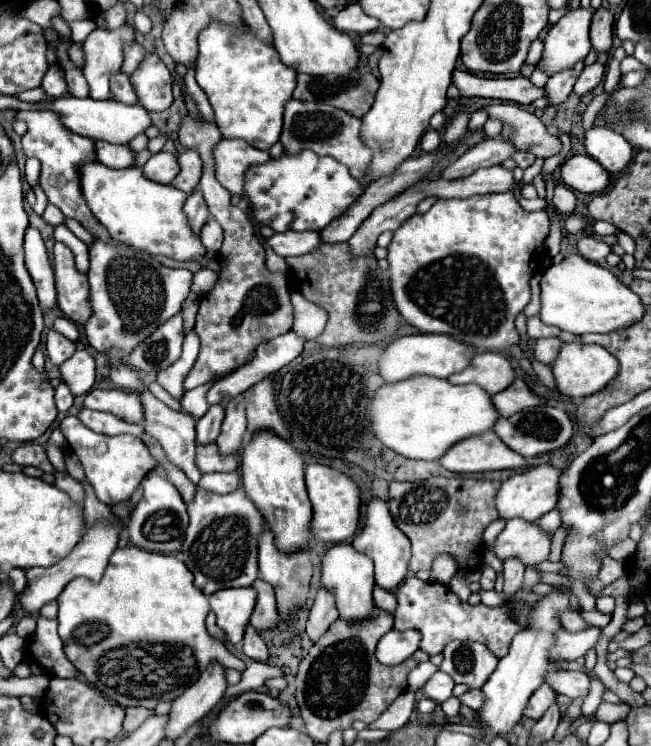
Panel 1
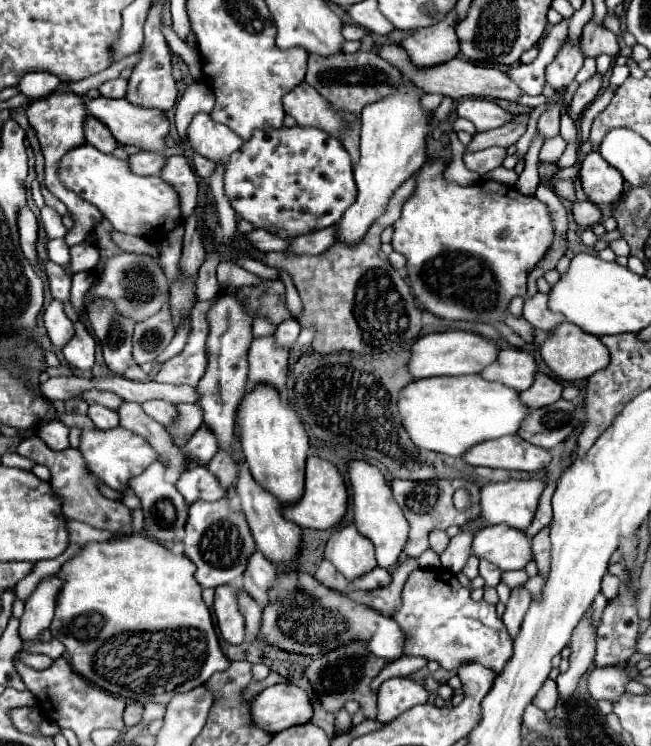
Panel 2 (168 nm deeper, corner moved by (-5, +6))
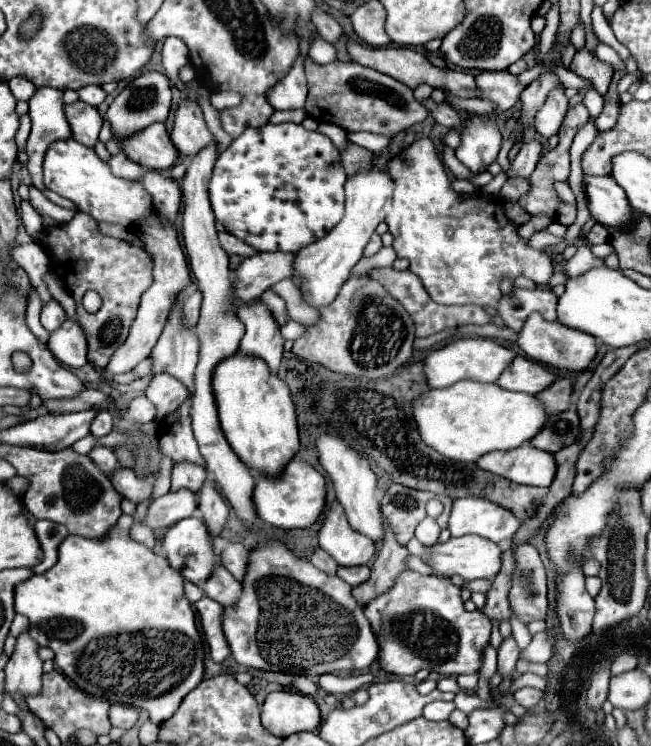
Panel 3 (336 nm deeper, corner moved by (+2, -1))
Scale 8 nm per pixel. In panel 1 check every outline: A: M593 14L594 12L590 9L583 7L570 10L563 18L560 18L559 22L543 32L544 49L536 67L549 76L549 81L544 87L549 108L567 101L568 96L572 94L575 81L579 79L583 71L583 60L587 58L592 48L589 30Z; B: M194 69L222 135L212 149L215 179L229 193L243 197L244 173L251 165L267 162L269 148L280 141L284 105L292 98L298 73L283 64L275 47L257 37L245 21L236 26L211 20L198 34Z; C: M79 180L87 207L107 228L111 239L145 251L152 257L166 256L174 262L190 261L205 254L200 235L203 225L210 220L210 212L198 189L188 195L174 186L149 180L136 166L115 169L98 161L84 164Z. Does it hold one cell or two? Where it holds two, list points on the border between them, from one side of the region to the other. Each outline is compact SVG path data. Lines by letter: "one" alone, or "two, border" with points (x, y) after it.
A: two, border (582, 61), (565, 70), (549, 77)
B: two, border (222, 137), (241, 138), (253, 147), (267, 151)
C: two, border (188, 195), (182, 207), (183, 213), (187, 218), (187, 225), (191, 231), (199, 236)

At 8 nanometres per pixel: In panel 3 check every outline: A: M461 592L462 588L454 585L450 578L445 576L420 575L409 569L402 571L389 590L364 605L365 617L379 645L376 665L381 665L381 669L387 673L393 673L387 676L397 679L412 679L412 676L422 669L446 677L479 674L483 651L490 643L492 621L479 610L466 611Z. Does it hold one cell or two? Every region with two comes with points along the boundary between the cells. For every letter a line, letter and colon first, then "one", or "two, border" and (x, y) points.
A: one

